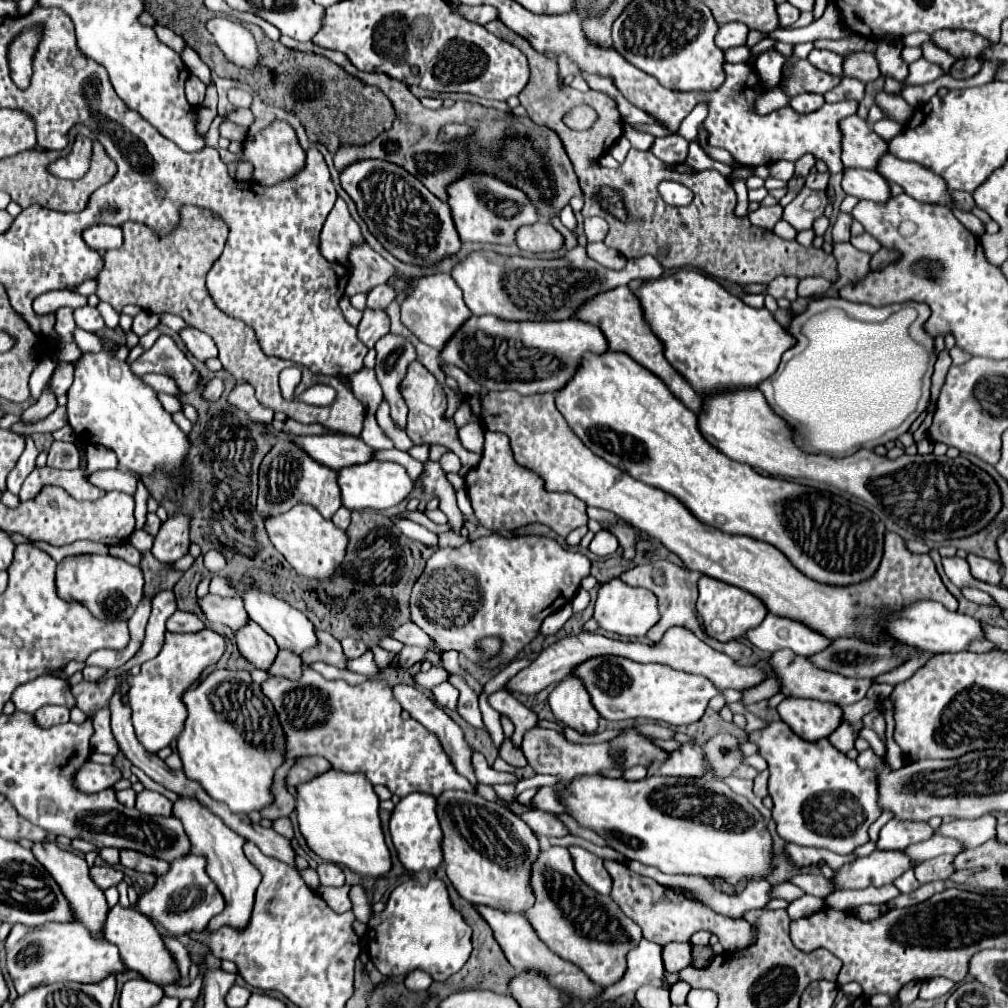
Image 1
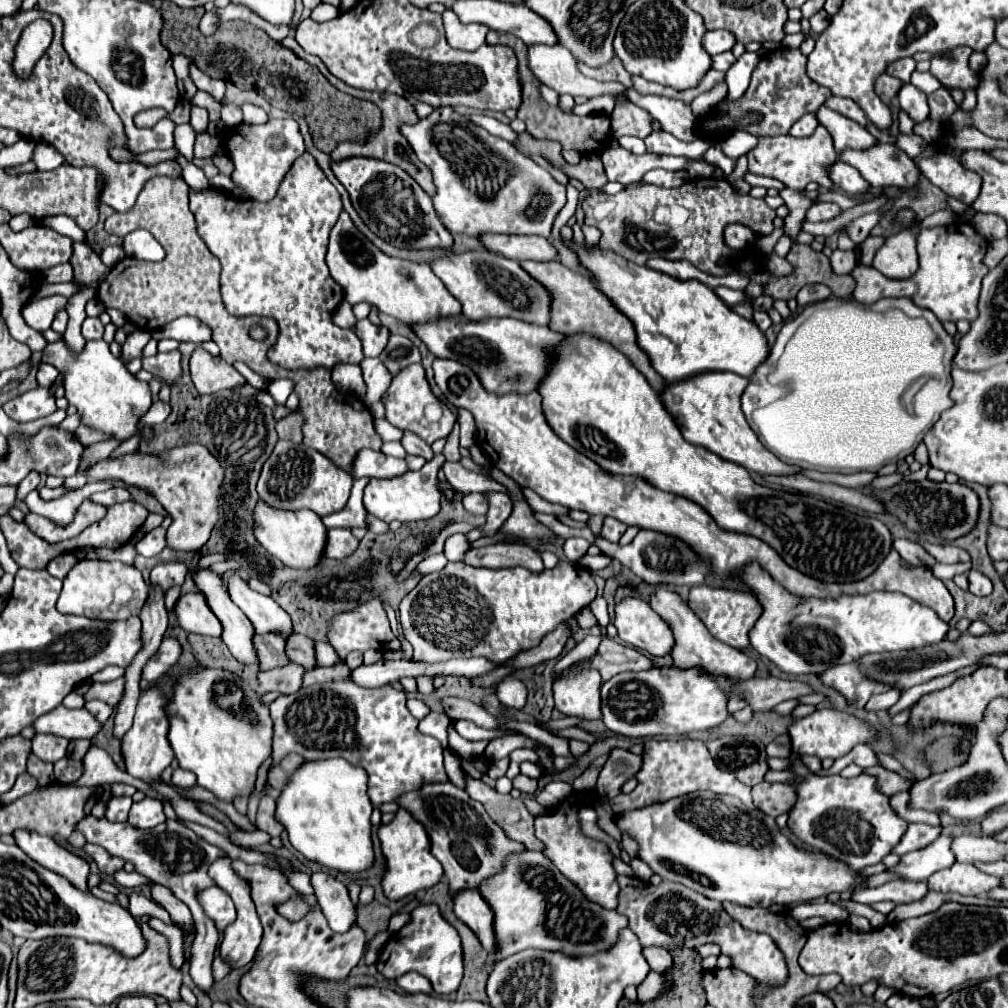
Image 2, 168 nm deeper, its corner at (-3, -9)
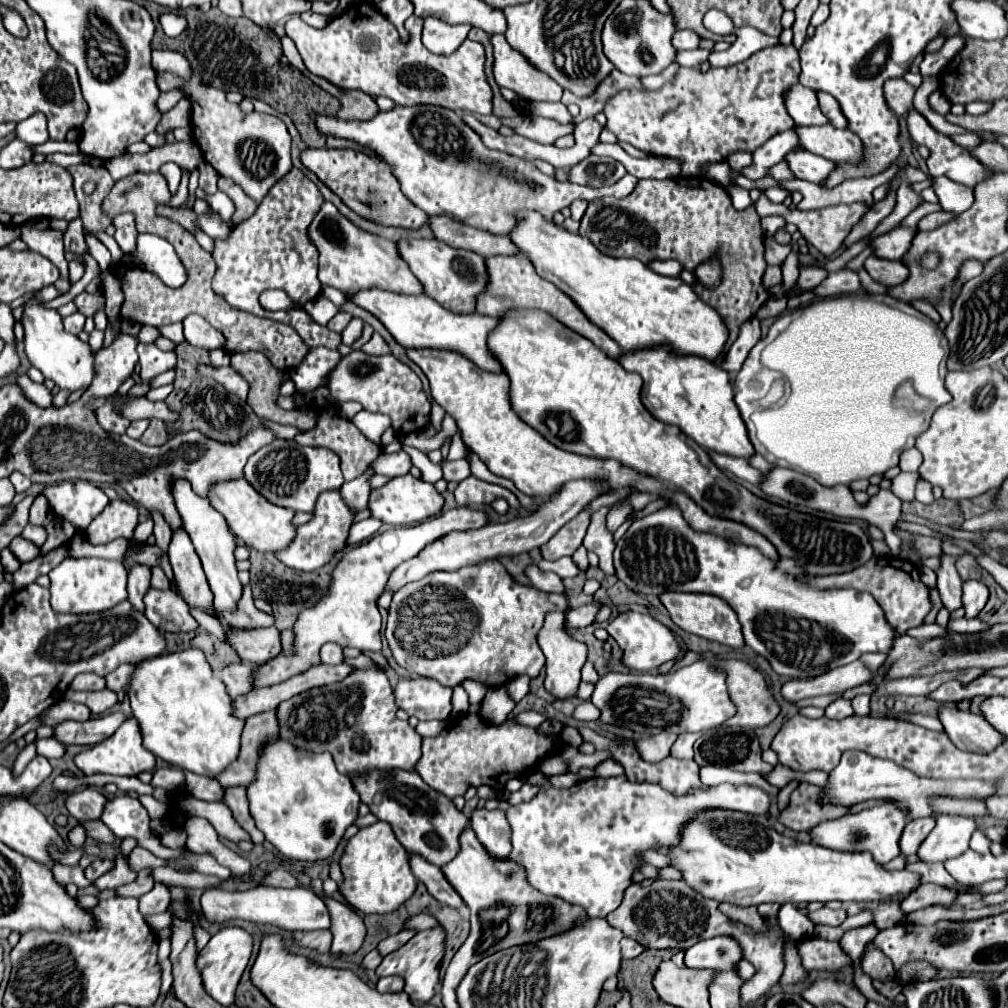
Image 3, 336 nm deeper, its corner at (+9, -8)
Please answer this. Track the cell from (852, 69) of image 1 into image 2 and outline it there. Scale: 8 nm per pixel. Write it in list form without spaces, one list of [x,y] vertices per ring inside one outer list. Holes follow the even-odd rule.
[[[882,73],[880,77],[876,77],[874,81],[874,91],[876,95],[884,101],[884,103],[890,103],[890,99],[894,97],[894,93],[898,93],[898,85],[902,85],[896,77],[890,77],[886,73]]]

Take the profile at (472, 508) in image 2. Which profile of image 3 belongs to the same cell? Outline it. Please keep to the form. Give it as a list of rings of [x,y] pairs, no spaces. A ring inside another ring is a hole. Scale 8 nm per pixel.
[[[474,476],[462,480],[456,490],[454,490],[454,496],[456,496],[456,502],[458,506],[470,506],[470,508],[478,508],[482,504],[490,504],[492,500],[496,500],[498,496],[506,498],[508,504],[512,508],[520,508],[520,502],[516,500],[516,496],[502,488],[502,486],[496,486],[496,484],[488,484],[488,482],[482,482]]]

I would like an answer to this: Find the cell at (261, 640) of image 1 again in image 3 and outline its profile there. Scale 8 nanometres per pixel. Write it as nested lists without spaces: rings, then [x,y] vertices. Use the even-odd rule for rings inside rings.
[[[184,528],[172,532],[172,540],[168,546],[168,558],[176,578],[176,590],[188,602],[188,606],[196,606],[202,612],[212,606],[210,586],[206,584],[206,576],[202,576],[202,566],[198,564],[198,554],[190,544],[190,536]]]

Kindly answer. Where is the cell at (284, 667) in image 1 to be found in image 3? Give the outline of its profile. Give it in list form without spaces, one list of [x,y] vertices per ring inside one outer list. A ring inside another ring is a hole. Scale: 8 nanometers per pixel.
[[[248,584],[242,586],[242,596],[240,596],[236,608],[224,610],[222,616],[232,628],[266,628],[266,626],[274,624],[272,616],[256,610]]]

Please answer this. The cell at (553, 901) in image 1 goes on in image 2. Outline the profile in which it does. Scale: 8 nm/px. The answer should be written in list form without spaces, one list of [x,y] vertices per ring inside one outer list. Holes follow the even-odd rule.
[[[538,851],[508,857],[504,871],[486,881],[480,887],[480,893],[494,909],[494,931],[498,933],[500,959],[524,949],[542,949],[568,957],[592,955],[612,949],[618,943],[620,929],[628,927],[624,915],[616,909],[604,909],[598,903],[588,901],[584,893]]]

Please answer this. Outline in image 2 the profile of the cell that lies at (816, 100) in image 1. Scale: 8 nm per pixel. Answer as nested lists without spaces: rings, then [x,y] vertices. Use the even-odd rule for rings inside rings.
[[[806,113],[802,115],[794,127],[790,129],[790,135],[794,137],[808,137],[810,133],[814,133],[814,129],[818,127],[818,119],[816,119],[816,113]]]

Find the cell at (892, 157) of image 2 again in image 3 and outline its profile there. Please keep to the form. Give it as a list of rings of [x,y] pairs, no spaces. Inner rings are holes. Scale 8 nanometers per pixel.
[[[830,124],[826,126],[794,126],[800,146],[812,154],[828,158],[832,162],[850,160],[858,162],[862,158],[862,144],[858,136],[850,130],[838,130]]]

